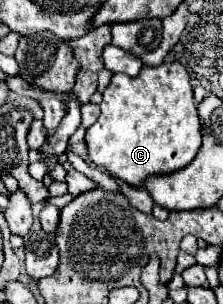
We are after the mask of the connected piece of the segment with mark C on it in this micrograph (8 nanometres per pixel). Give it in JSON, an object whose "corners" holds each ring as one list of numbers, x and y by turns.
{"corners":[[178,62,144,66,136,78,114,74,102,92,100,108,100,118,86,132,88,154,94,164,132,186,140,186,152,174,180,170,200,148,202,136,190,76]]}

